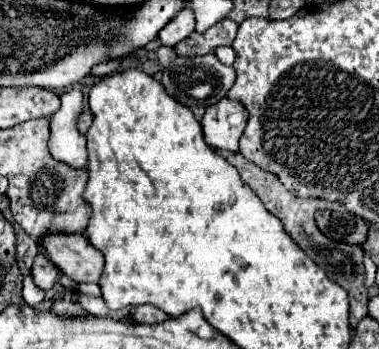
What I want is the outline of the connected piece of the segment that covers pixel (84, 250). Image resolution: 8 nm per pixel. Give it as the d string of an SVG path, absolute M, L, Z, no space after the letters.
M82 233L46 237L46 253L52 263L72 281L98 283L102 277L104 257Z

